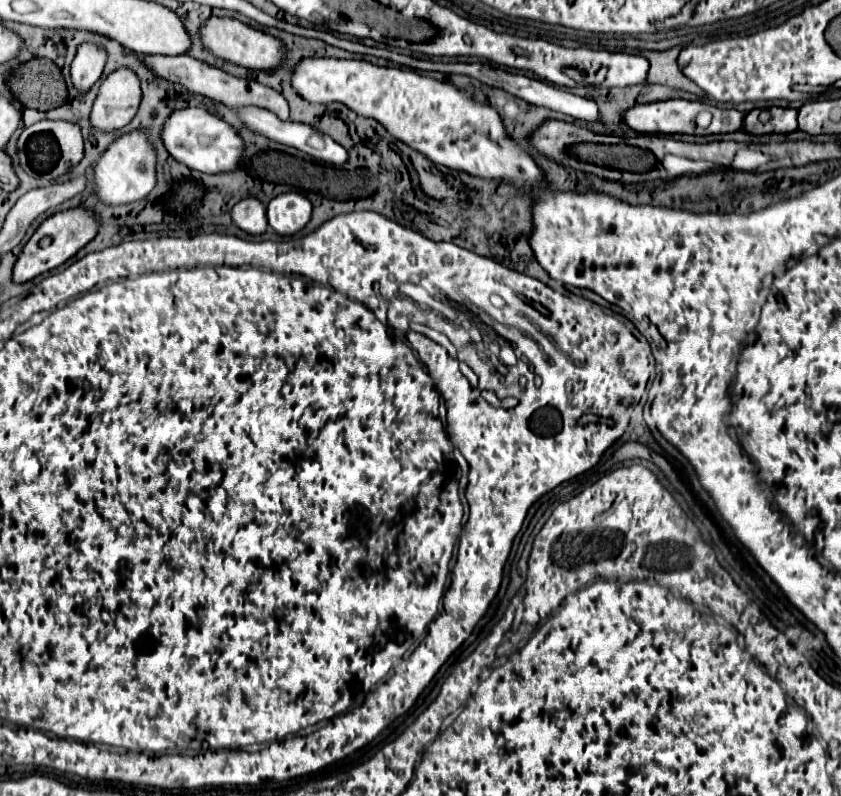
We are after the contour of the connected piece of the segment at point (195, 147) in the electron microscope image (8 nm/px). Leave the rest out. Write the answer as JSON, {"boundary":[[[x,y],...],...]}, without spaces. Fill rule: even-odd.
{"boundary":[[[186,107],[174,111],[160,133],[160,139],[166,147],[166,151],[178,161],[184,163],[188,169],[202,171],[202,173],[224,173],[234,171],[242,159],[244,143],[236,135],[236,131],[222,121],[220,117],[208,113],[202,107]]]}

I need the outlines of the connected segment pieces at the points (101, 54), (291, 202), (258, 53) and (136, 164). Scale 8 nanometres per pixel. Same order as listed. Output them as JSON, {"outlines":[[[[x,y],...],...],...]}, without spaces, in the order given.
{"outlines":[[[[90,43],[80,45],[70,69],[72,85],[80,93],[88,93],[90,87],[100,79],[104,63],[106,63],[106,51],[102,47]]],[[[282,193],[268,203],[268,223],[278,235],[298,233],[312,217],[312,203],[300,193]]],[[[210,17],[200,25],[200,41],[204,49],[224,61],[246,69],[274,69],[284,57],[284,45],[268,33],[262,33],[242,21],[230,17]]],[[[132,131],[118,141],[114,141],[106,153],[96,163],[94,173],[94,193],[104,205],[128,205],[144,199],[156,185],[156,151],[148,143],[144,131]]]]}

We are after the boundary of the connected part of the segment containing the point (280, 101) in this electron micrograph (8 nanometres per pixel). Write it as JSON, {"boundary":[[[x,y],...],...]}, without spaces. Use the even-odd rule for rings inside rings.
{"boundary":[[[144,55],[140,57],[144,61],[144,65],[158,77],[170,81],[170,83],[178,83],[182,87],[186,87],[190,93],[196,93],[196,95],[202,95],[202,97],[208,97],[208,99],[214,99],[218,103],[224,103],[228,107],[242,107],[242,105],[256,105],[256,107],[264,107],[272,113],[276,113],[282,121],[288,119],[288,103],[286,99],[270,89],[270,87],[264,87],[252,79],[238,79],[238,77],[232,77],[230,73],[224,73],[216,67],[210,67],[206,63],[200,63],[188,55],[176,55],[176,57],[170,57],[170,55]]]}

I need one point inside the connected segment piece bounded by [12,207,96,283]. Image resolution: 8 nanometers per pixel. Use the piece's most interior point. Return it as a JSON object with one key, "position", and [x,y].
{"position":[61,236]}

